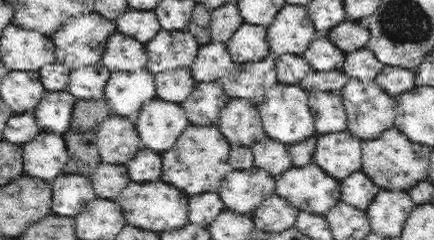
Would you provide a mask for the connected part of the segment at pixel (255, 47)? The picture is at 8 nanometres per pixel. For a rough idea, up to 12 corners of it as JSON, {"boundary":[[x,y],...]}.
{"boundary":[[243,23],[225,44],[235,63],[270,53],[268,27]]}

